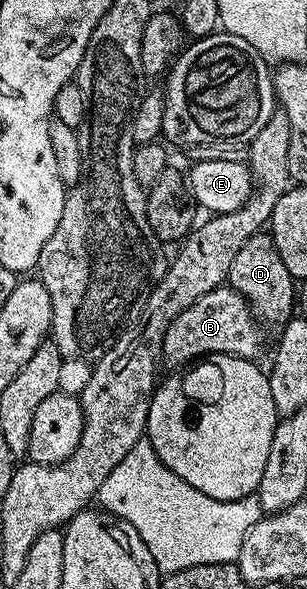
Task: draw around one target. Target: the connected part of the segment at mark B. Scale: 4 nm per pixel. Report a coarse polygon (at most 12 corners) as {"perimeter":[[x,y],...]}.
{"perimeter":[[226,284],[179,312],[161,357],[256,359],[262,327]]}

